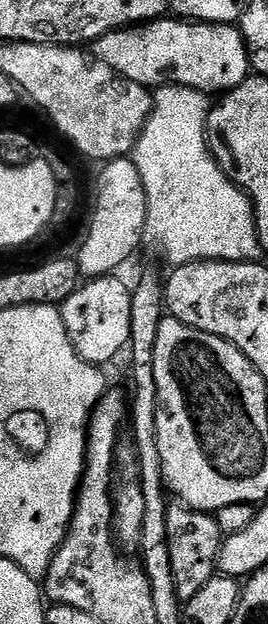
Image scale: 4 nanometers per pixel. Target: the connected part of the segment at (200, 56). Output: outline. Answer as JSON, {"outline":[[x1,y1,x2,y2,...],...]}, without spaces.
{"outline":[[159,18,151,20,149,24,127,26,102,36,93,45,92,52,101,63,107,64,124,78,151,90,176,84,203,94,225,94,232,88,239,88,252,72,242,29,234,24,199,24,181,18]]}

